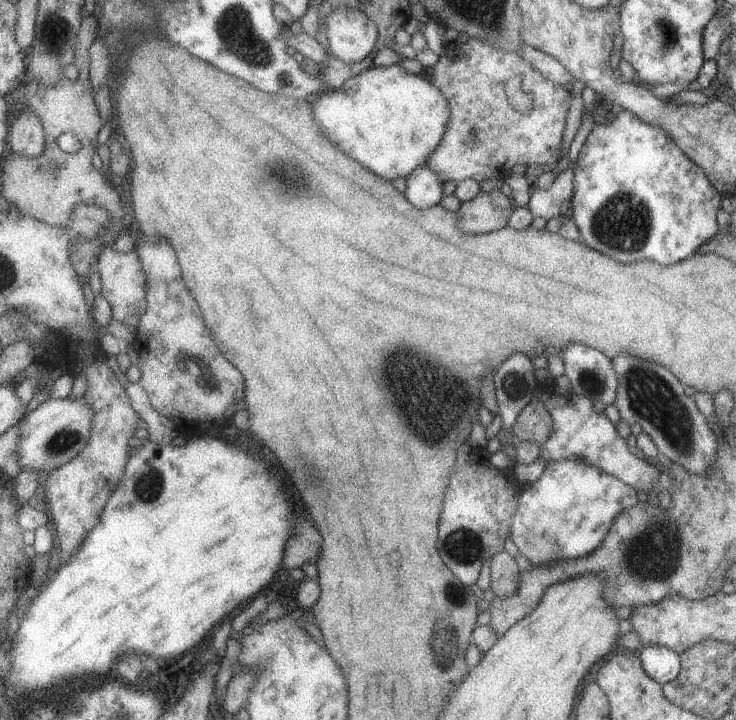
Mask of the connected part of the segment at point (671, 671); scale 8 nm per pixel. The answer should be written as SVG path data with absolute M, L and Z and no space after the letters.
M645 646L636 654L643 666L643 672L659 685L675 680L679 673L679 656L665 646Z

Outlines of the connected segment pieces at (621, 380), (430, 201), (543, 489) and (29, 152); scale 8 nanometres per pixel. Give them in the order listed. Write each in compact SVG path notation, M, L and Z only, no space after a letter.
M625 352L615 354L610 361L617 380L614 406L620 420L627 425L638 424L666 459L683 466L691 474L705 474L705 470L715 464L719 440L695 407L688 389L657 362Z
M426 165L417 166L405 176L405 190L407 198L415 202L419 208L430 208L438 205L441 200L442 182L437 178L437 174Z
M579 458L548 462L535 482L523 485L517 501L514 502L509 539L520 554L529 561L529 564L555 563L567 558L583 560L599 547L610 530L615 516L621 510L632 508L638 503L637 492L635 488L623 484L617 478L604 476L599 470L586 466L585 462Z
M25 109L12 124L7 138L12 151L29 158L42 156L47 148L42 119L31 109Z

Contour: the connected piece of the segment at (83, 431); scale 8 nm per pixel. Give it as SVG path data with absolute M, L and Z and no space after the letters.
M84 397L47 399L43 404L29 412L21 422L19 440L19 462L21 472L33 471L39 481L46 479L53 471L67 465L73 458L83 453L91 437L95 410Z

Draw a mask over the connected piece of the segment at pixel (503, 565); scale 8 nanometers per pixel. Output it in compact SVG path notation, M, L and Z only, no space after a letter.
M502 549L491 557L489 582L495 596L511 596L519 588L519 570L516 562Z

